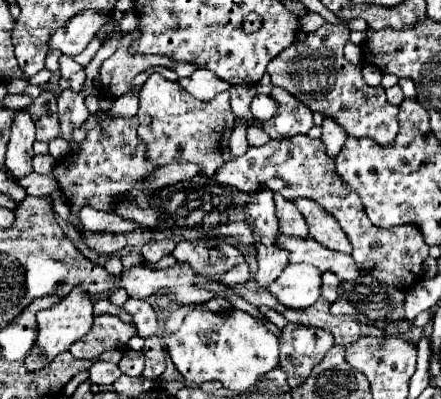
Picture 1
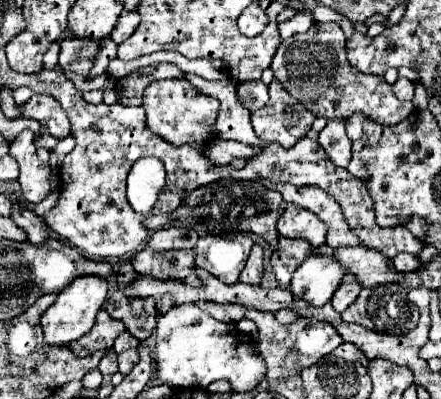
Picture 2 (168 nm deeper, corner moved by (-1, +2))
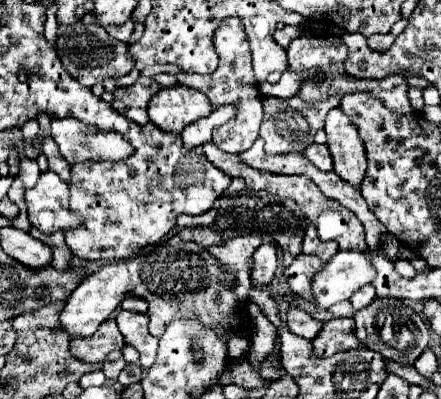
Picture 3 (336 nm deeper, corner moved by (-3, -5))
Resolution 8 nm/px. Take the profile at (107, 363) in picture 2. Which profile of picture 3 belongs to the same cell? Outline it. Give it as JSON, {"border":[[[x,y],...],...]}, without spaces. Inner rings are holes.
{"border":[[[111,352],[105,360],[103,360],[103,374],[109,378],[109,380],[117,380],[119,372],[123,370],[125,366],[125,358],[121,356],[121,352]]]}

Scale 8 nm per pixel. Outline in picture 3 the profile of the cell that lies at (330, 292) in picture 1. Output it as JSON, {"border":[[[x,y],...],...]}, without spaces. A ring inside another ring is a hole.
{"border":[[[367,284],[367,286],[359,288],[359,290],[349,298],[349,302],[353,304],[355,310],[361,310],[361,308],[365,308],[373,298],[375,298],[375,288],[373,288],[371,284]]]}

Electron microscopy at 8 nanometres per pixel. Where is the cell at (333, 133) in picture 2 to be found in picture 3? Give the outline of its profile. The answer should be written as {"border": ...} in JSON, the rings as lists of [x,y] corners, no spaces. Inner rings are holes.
{"border":[[[334,108],[327,114],[325,132],[335,174],[349,184],[361,184],[367,160],[357,128],[340,108]]]}

